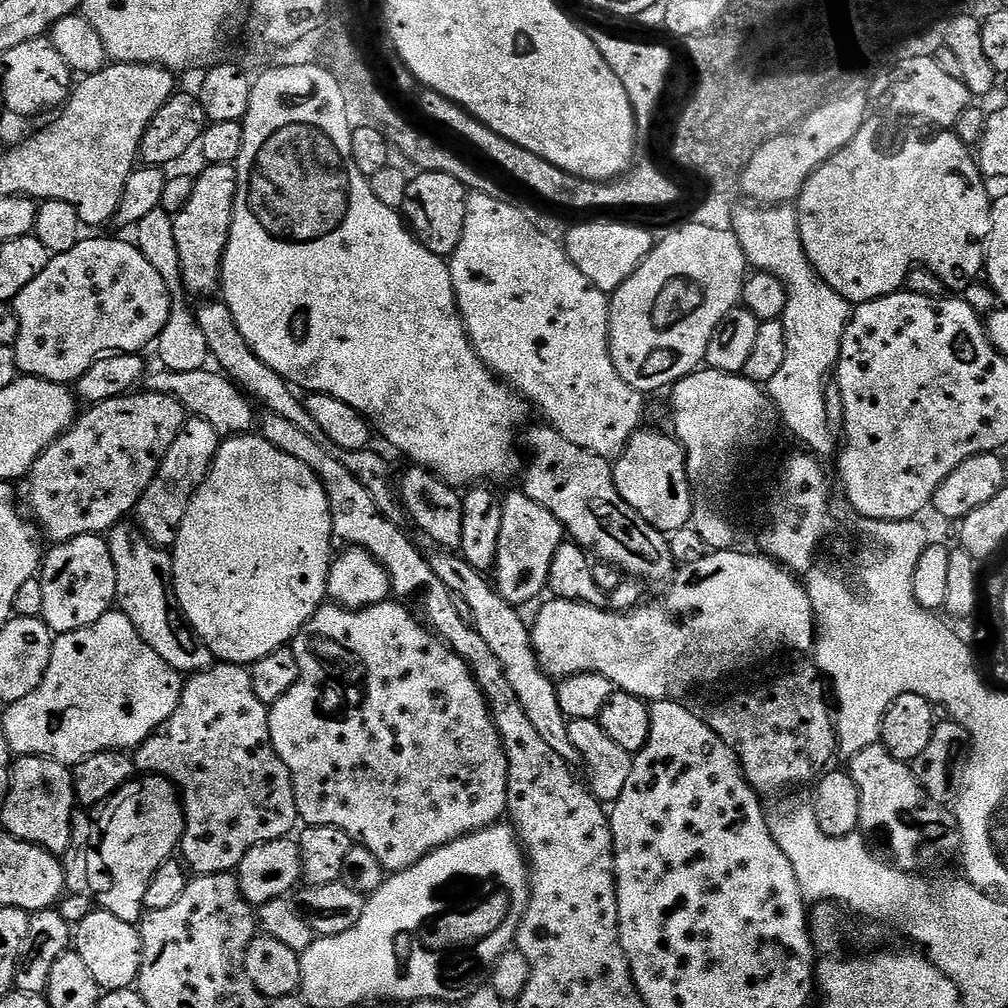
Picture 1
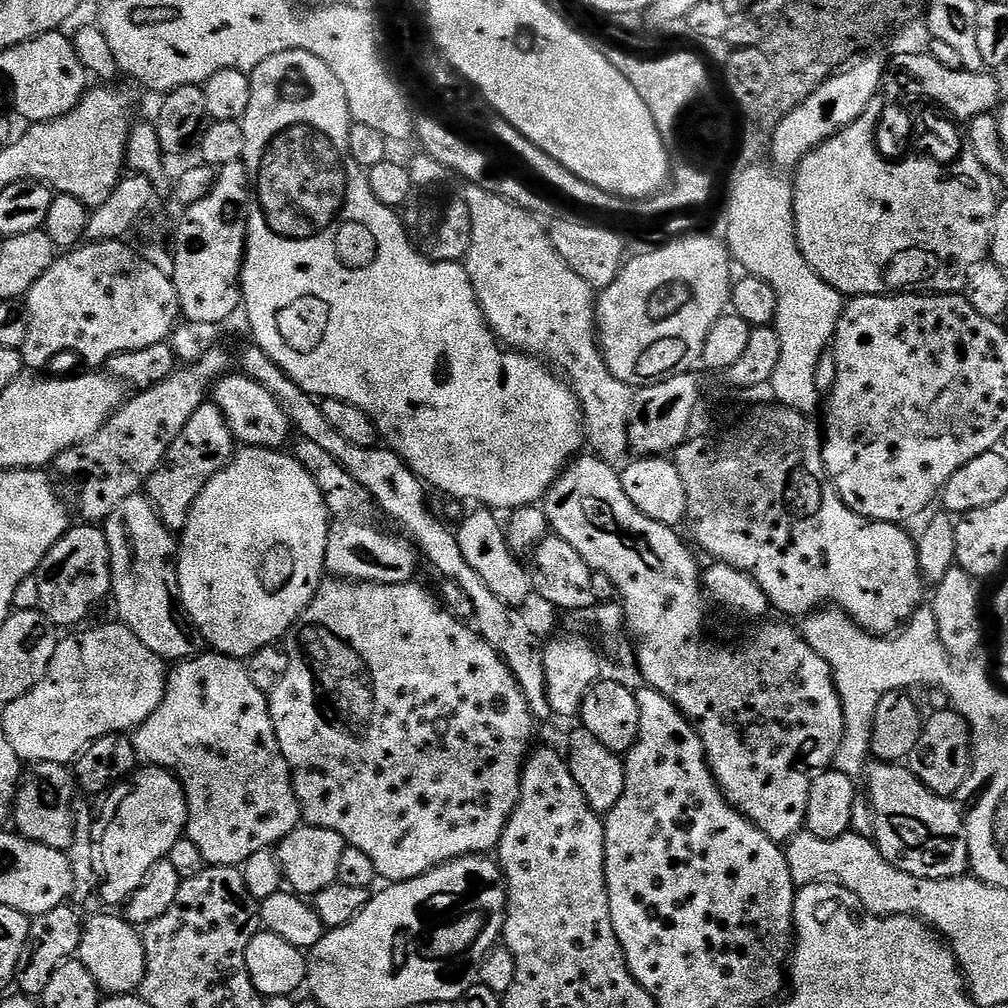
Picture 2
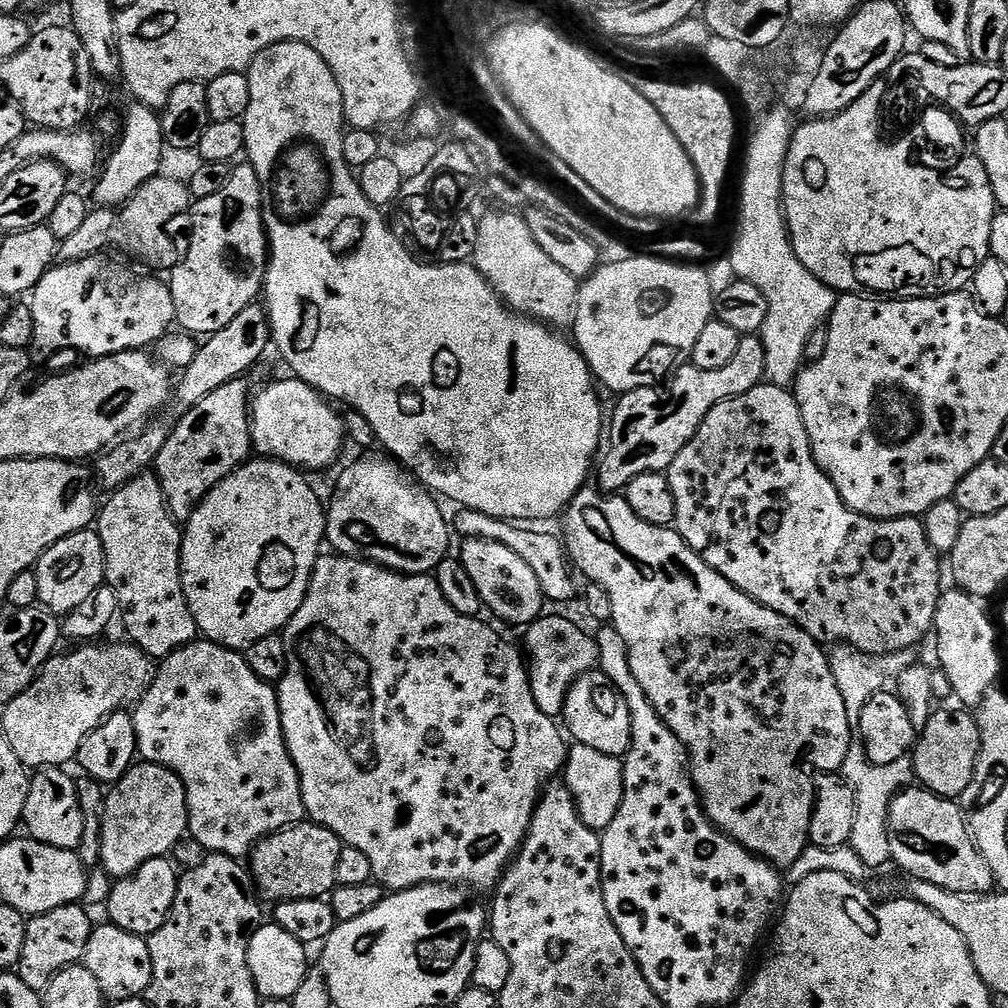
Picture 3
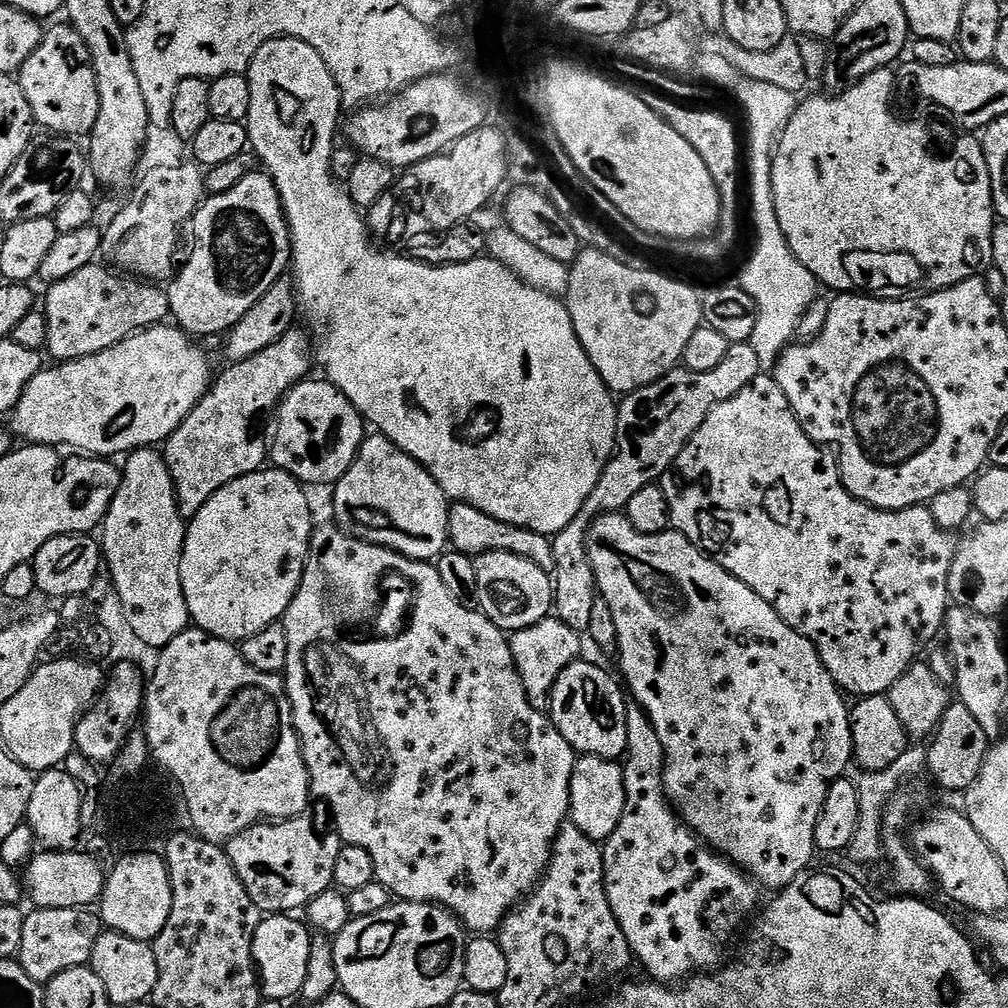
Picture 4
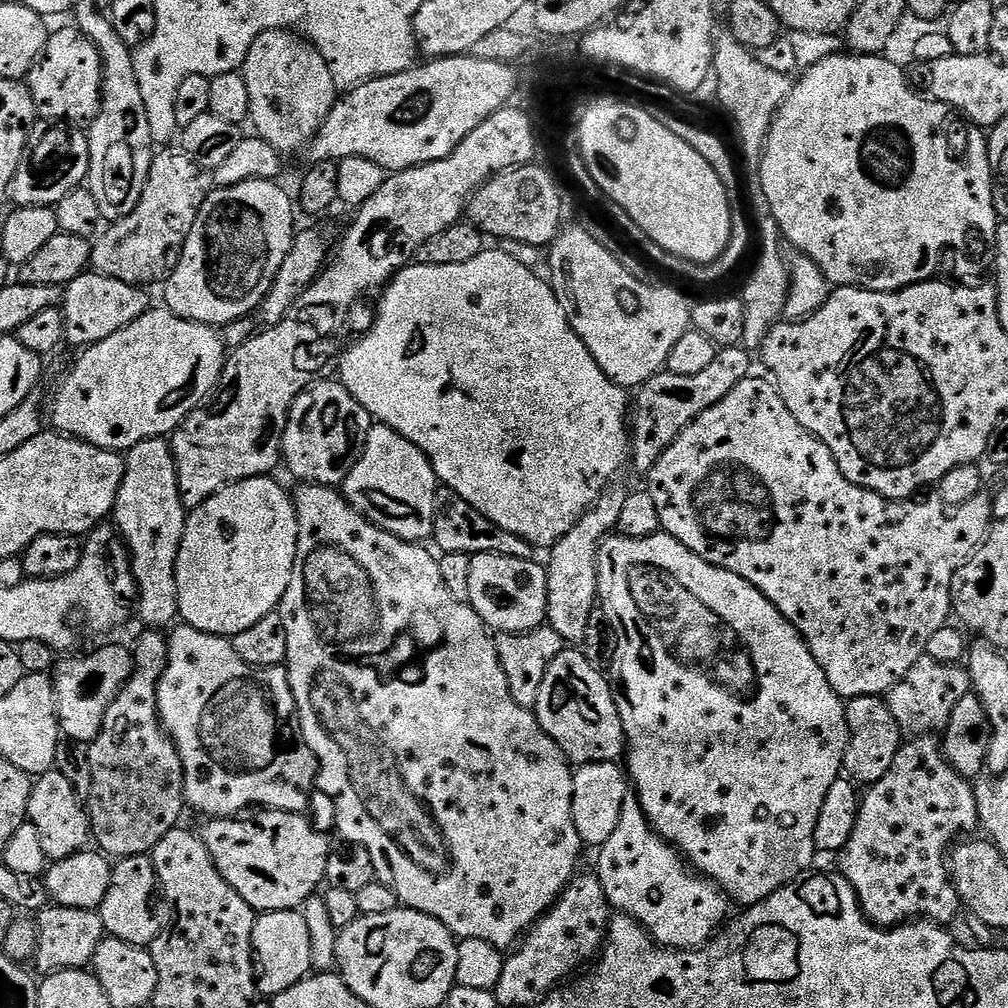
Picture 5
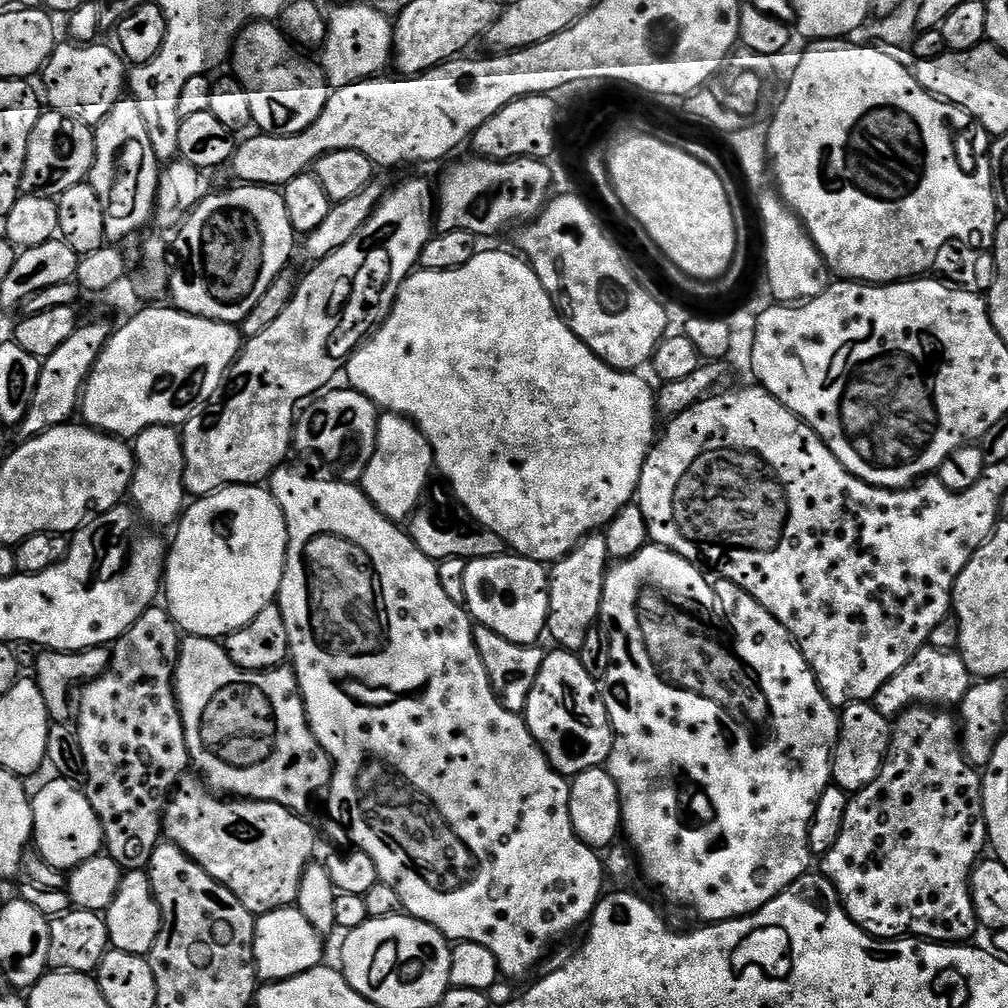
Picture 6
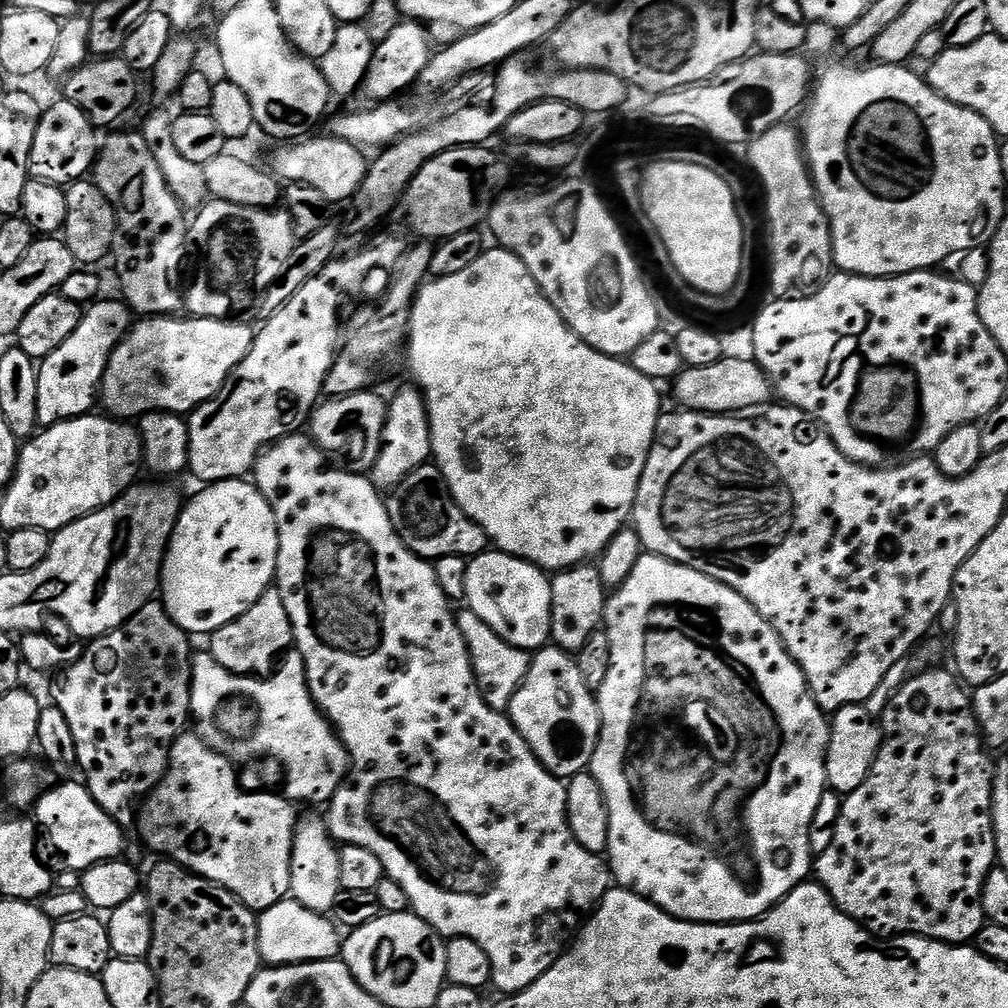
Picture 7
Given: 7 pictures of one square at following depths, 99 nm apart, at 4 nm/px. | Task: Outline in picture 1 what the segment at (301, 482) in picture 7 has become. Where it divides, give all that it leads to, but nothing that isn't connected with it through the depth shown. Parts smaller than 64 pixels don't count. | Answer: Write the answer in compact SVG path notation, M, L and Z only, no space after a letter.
M335 602L321 606L290 645L292 653L298 658L300 677L268 710L272 749L292 776L299 819L308 826L330 824L358 838L359 843L365 844L380 858L389 873L406 870L422 857L430 855L435 848L497 823L501 819L500 814L504 814L508 807L508 759L504 753L504 742L496 730L496 723L492 721L490 705L476 683L472 669L445 641L433 635L423 623L420 625L402 605L392 603L371 604L369 608L359 610L342 608Z

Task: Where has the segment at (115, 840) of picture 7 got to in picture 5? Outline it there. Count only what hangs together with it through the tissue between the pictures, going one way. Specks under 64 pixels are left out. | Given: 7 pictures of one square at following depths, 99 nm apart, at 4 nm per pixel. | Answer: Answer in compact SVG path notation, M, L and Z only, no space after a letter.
M55 770L39 777L32 785L28 803L28 820L38 828L42 850L49 861L70 858L76 852L85 851L90 844L90 817L77 796L74 786Z

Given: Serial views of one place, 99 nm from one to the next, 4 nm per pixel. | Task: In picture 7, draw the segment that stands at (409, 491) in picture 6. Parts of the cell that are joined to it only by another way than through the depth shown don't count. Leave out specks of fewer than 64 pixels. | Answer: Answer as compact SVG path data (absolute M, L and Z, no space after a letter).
M419 387L400 388L387 401L388 417L384 423L384 433L380 439L380 453L374 462L370 479L377 488L391 490L397 488L414 470L429 463L432 456L432 435L428 421L428 403Z

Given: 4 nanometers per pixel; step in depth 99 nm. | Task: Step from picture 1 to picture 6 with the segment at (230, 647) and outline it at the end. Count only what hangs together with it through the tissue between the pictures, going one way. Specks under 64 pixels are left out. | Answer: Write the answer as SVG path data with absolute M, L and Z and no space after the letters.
M231 484L230 487L220 488L217 492L212 492L208 496L193 499L185 507L178 523L175 525L174 531L176 531L176 537L173 538L172 544L170 540L170 547L167 549L164 562L162 596L163 599L168 599L166 601L167 610L181 633L219 641L221 638L227 638L232 633L242 630L250 622L254 622L254 618L258 618L258 614L262 614L262 610L266 610L266 606L279 597L282 574L288 557L288 527L286 526L286 518L282 514L282 506L273 498L271 491L267 487L253 486L251 484Z

